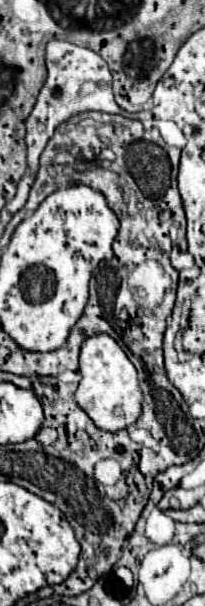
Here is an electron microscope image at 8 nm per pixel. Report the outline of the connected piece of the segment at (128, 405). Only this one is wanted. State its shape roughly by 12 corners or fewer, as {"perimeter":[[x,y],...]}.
{"perimeter":[[105,333],[81,345],[75,401],[99,429],[139,419],[137,369]]}

